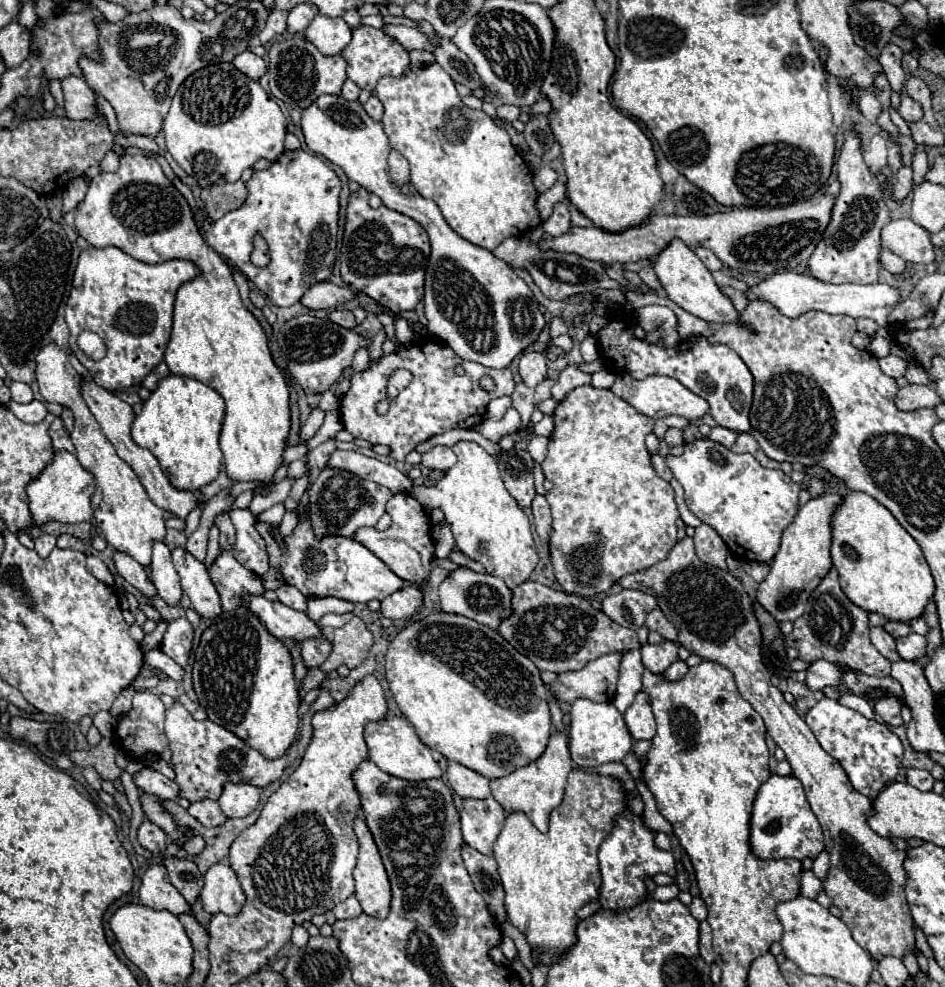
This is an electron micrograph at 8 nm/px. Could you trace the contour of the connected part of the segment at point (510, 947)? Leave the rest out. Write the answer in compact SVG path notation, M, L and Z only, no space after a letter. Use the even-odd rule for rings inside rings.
M503 937L503 939L501 939L501 943L499 943L499 947L501 947L501 951L503 951L503 955L505 955L507 963L513 963L513 961L515 961L515 957L517 957L517 947L515 947L513 939Z

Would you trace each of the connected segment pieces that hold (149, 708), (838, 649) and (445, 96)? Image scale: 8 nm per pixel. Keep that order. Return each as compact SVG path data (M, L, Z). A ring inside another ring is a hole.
M137 691L131 711L119 721L115 729L119 747L133 757L161 755L161 751L167 747L163 719L165 705L161 699L153 693Z
M831 567L831 571L821 579L821 583L817 585L817 589L811 593L805 613L793 623L793 633L785 637L785 645L793 647L799 651L799 659L813 663L817 659L827 659L831 663L839 663L845 665L849 671L853 673L863 673L863 675L877 675L877 677L887 677L891 673L891 661L887 657L883 657L873 643L869 641L869 613L861 607L857 607L839 587L839 579L837 579L837 569Z
M437 63L423 67L421 73L407 71L405 77L399 79L383 77L377 83L375 95L385 107L381 123L391 149L397 149L409 161L415 191L439 205L445 221L457 235L477 247L493 251L503 239L519 237L543 223L537 211L539 193L533 187L533 175L519 151L511 145L507 131L497 127L483 111L463 105L453 79Z

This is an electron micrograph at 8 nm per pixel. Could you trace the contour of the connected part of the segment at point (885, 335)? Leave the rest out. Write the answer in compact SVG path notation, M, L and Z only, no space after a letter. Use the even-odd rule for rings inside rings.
M781 271L781 273L775 273L773 277L749 287L745 291L745 297L749 301L755 301L755 299L763 299L767 303L771 303L779 313L783 313L785 317L799 317L807 311L825 311L825 313L831 313L831 315L849 315L853 319L859 319L859 317L869 317L873 321L877 321L879 326L878 332L871 337L871 343L868 347L868 351L880 359L890 353L891 336L887 330L887 315L891 313L891 309L895 307L895 303L899 301L899 289L893 289L889 285L883 285L883 283L873 283L873 285L853 285L853 283L841 283L841 285L833 285L833 283L825 283L825 281L819 281L811 275L801 275L801 273L795 273L795 271Z

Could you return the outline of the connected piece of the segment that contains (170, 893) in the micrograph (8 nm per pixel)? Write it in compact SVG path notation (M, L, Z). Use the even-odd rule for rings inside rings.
M161 863L151 865L145 871L145 875L141 879L141 887L139 887L139 899L145 907L167 909L173 915L191 913L191 907L187 905L183 895L169 883L167 869Z

